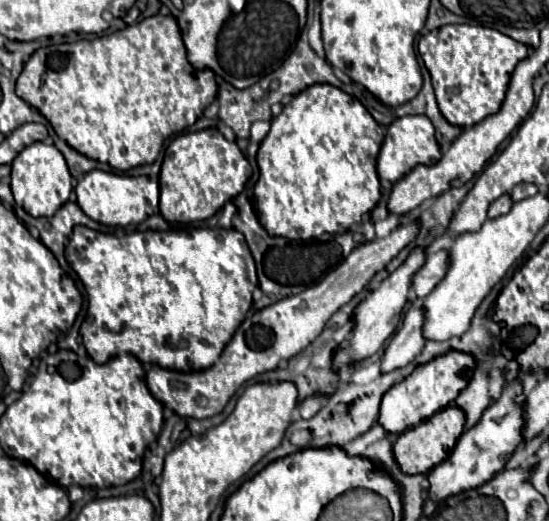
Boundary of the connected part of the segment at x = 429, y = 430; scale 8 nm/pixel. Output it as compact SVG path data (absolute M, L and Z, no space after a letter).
M449 405L449 407L441 409L441 411L437 411L429 419L421 421L419 425L415 425L415 427L411 427L405 433L399 435L399 439L393 445L393 453L395 453L397 463L401 465L401 469L405 473L411 473L411 475L431 471L437 463L441 463L441 461L445 461L449 457L449 451L453 451L455 441L459 439L463 427L465 427L463 409L459 409L455 405Z

